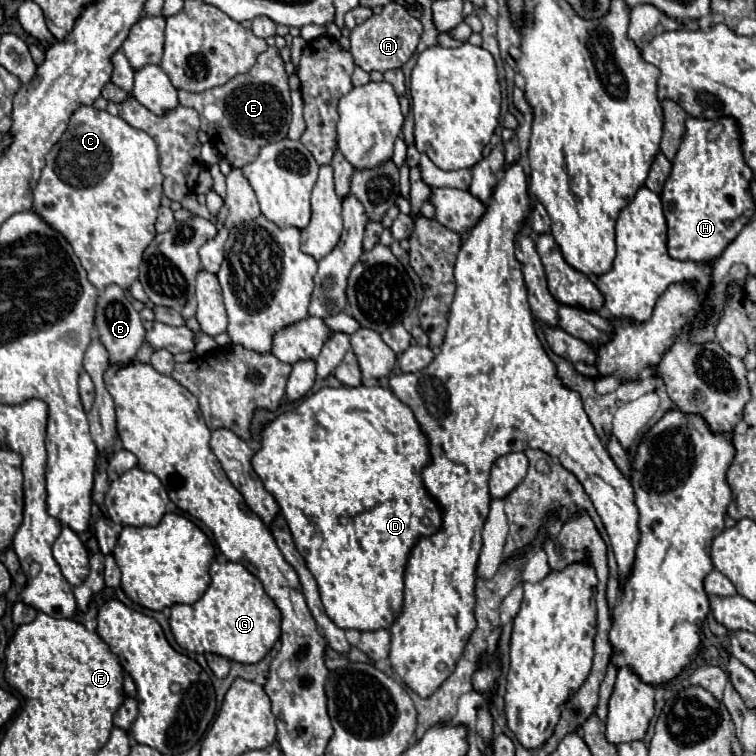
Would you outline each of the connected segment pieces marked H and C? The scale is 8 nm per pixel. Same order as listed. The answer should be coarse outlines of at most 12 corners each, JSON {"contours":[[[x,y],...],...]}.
{"contours":[[[734,117],[686,119],[660,195],[674,259],[752,219]],[[80,107],[34,209],[102,291],[156,237],[152,137]]]}

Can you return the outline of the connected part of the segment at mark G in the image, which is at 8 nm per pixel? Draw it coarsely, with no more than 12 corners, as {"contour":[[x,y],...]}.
{"contour":[[212,563],[210,587],[174,605],[182,649],[258,663],[280,609],[240,563]]}

